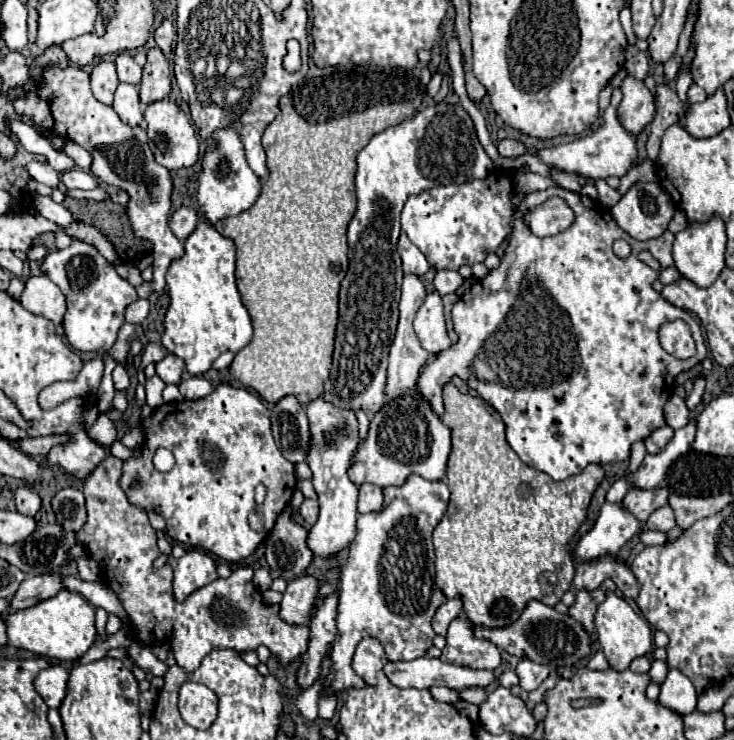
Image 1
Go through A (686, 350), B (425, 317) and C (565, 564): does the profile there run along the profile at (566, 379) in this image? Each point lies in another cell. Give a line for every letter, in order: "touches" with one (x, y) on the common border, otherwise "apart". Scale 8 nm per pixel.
A: touches (690, 334)
B: touches (443, 350)
C: touches (521, 459)

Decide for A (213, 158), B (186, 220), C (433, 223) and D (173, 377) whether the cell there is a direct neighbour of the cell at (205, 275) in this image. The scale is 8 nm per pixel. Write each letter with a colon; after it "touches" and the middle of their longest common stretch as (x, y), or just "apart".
A: touches (206, 221)
B: touches (193, 230)
C: apart
D: touches (177, 357)

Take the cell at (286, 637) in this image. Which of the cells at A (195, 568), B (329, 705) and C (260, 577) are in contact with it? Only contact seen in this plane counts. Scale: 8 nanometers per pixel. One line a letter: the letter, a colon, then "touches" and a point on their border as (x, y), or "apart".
A: touches (191, 592)
B: apart
C: touches (253, 583)

